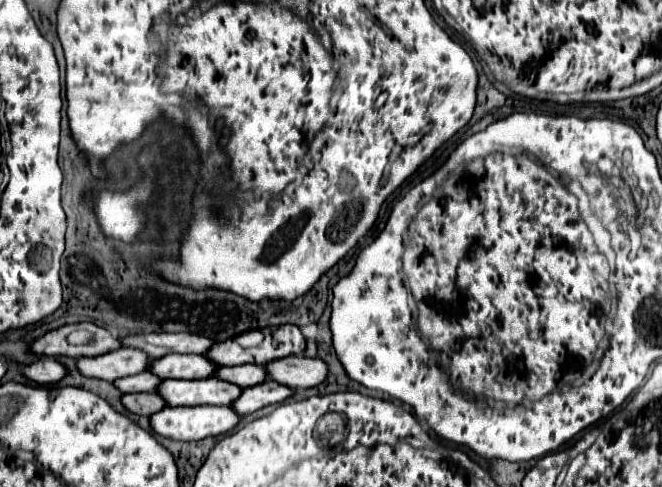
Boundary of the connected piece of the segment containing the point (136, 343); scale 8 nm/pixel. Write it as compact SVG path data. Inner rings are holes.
M149 333L149 335L129 335L121 339L123 347L141 349L149 359L159 359L169 353L207 353L211 339L195 333Z

